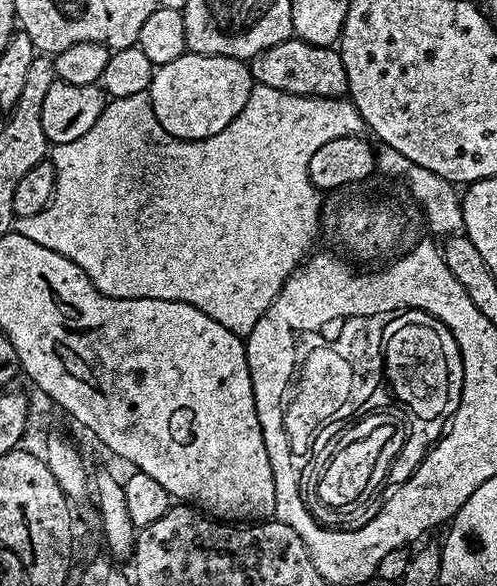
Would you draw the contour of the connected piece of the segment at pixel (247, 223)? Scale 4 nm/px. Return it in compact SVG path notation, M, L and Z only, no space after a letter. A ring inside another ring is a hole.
M255 85L245 107L220 133L206 137L203 141L181 141L172 133L167 133L165 127L161 127L151 106L150 92L113 97L101 111L97 123L93 123L93 127L89 127L89 131L85 131L81 139L73 143L61 143L50 150L49 160L55 166L55 193L50 203L37 215L18 218L17 231L25 235L25 239L33 239L33 243L41 243L41 247L49 247L49 251L57 251L65 259L77 263L77 267L81 267L87 278L95 284L97 291L107 297L148 297L189 303L209 315L209 319L221 323L221 327L225 327L230 333L246 338L253 331L257 319L265 315L273 299L283 285L288 284L291 274L300 268L301 262L308 256L307 251L312 248L313 243L303 237L307 229L299 229L299 221L291 221L291 213L303 213L303 209L299 209L299 201L307 201L307 197L299 197L299 189L303 189L303 165L309 167L307 157L313 159L313 151L317 151L319 141L329 143L329 139L362 134L364 129L363 117L350 100L298 97L282 93L273 87ZM207 193L211 193L211 229L207 229Z

